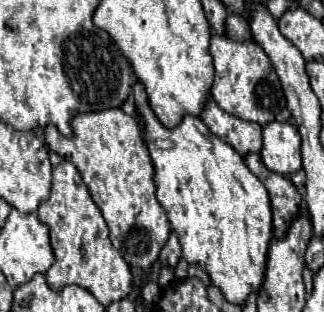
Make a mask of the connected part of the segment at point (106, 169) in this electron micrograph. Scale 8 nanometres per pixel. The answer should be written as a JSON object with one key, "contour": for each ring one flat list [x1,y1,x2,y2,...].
{"contour":[[104,109,74,117,72,127,74,137,70,139,54,125,46,127,44,135,50,151,58,153,80,171,82,181,88,185,92,199,108,223,112,245,120,251,128,265,148,269,158,259,172,229,166,211,156,199,154,165,138,121,122,109]]}

